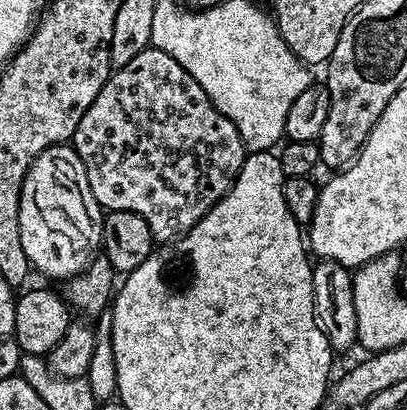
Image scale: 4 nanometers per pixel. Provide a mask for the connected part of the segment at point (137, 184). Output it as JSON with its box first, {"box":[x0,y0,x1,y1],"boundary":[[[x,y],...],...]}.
{"box":[73,47,245,242],"boundary":[[[148,47],[122,68],[112,71],[93,106],[85,110],[73,137],[73,147],[88,175],[89,188],[107,212],[131,212],[145,218],[159,242],[179,239],[233,186],[245,159],[237,126],[213,106],[209,94],[165,50]]]}

